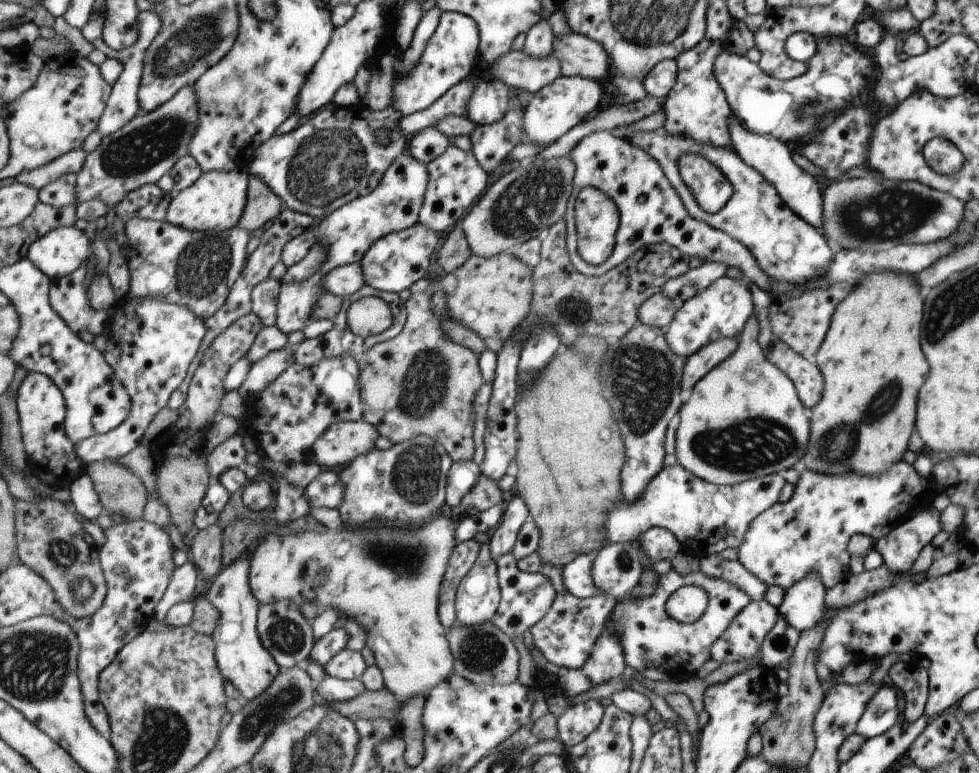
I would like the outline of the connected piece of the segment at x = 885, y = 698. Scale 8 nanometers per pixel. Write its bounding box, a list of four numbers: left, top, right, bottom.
[855,682,897,739]

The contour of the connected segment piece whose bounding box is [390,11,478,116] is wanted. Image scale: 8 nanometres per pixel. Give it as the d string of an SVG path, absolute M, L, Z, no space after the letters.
M445 11L439 14L437 26L425 44L423 54L419 56L417 64L407 72L407 74L394 76L393 92L391 99L391 106L402 112L402 116L413 114L414 112L426 109L428 106L434 104L439 97L442 97L454 85L461 82L463 78L467 77L474 70L475 62L478 54L478 25L474 19L469 16L455 12Z

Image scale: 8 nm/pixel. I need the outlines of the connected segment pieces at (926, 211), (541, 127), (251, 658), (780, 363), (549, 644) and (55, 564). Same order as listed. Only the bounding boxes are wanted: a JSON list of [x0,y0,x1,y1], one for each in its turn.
[[817,178,963,250],[524,76,601,146],[206,550,279,701],[750,282,825,410],[516,551,617,669],[15,497,108,618]]

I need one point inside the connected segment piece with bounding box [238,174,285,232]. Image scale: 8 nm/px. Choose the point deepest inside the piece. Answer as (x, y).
(264, 204)

